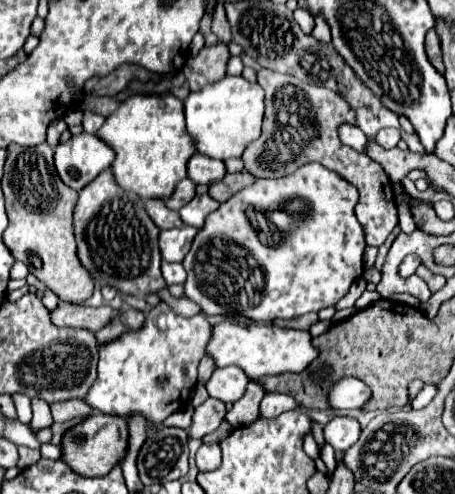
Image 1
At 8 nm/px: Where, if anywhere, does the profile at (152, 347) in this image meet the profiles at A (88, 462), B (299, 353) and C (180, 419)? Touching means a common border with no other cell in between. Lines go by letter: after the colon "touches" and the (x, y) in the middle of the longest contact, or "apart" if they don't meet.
A: touches (110, 414)
B: touches (207, 340)
C: touches (172, 413)

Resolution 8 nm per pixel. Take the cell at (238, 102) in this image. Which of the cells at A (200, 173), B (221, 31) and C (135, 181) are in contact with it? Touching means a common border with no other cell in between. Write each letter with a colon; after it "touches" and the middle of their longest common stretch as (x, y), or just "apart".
A: touches (209, 156)
B: apart
C: touches (186, 127)

